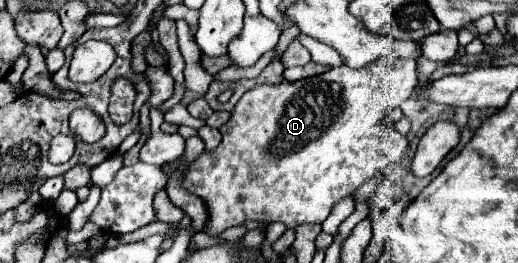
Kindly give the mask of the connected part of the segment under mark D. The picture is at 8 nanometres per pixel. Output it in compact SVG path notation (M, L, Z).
M382 56L380 60L372 62L372 64L366 64L364 68L348 68L346 64L338 66L338 68L330 68L328 72L324 74L318 74L318 76L312 76L312 78L304 78L304 80L298 80L298 82L280 82L276 86L258 86L258 88L252 88L248 90L240 100L238 104L234 106L232 110L232 118L220 128L222 132L222 142L218 144L216 150L212 152L202 152L196 162L190 166L186 178L184 178L184 186L194 192L196 196L200 196L206 204L208 204L208 212L210 212L210 220L206 224L206 232L208 234L220 234L224 232L226 228L230 226L240 226L244 224L246 220L268 220L268 222L282 222L286 224L288 228L296 228L300 224L322 224L328 214L332 212L332 206L344 198L350 198L354 196L354 192L364 184L368 182L374 174L382 172L384 168L388 168L390 164L398 162L408 146L408 140L406 136L398 134L392 126L386 124L386 116L388 112L394 108L394 106L400 106L410 94L412 90L416 88L418 84L418 76L416 76L416 60L402 60L402 58L386 58Z

